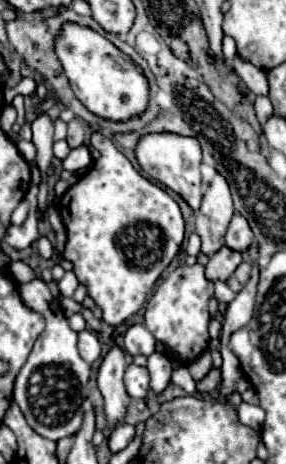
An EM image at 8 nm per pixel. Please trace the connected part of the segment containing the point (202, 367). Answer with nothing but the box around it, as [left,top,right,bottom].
[192,352,212,380]

